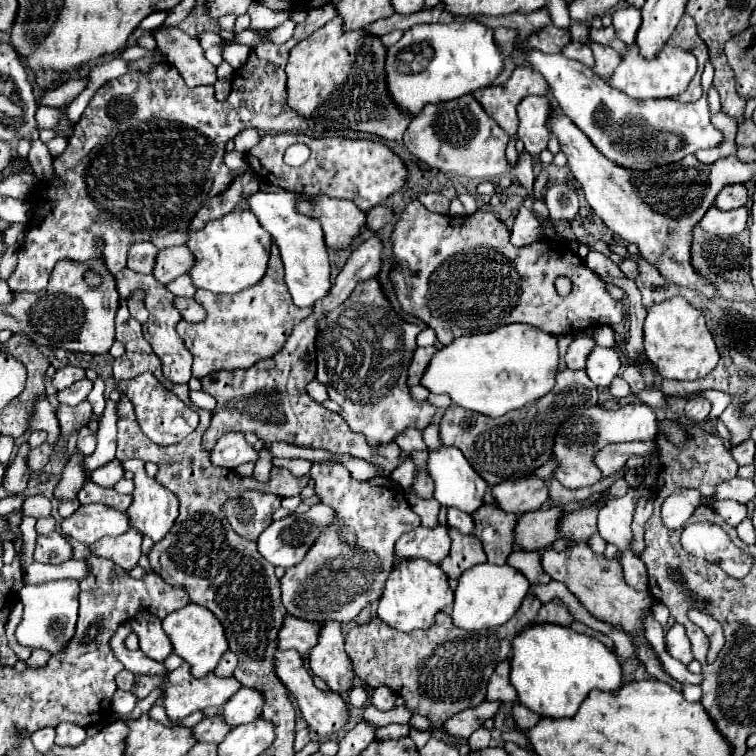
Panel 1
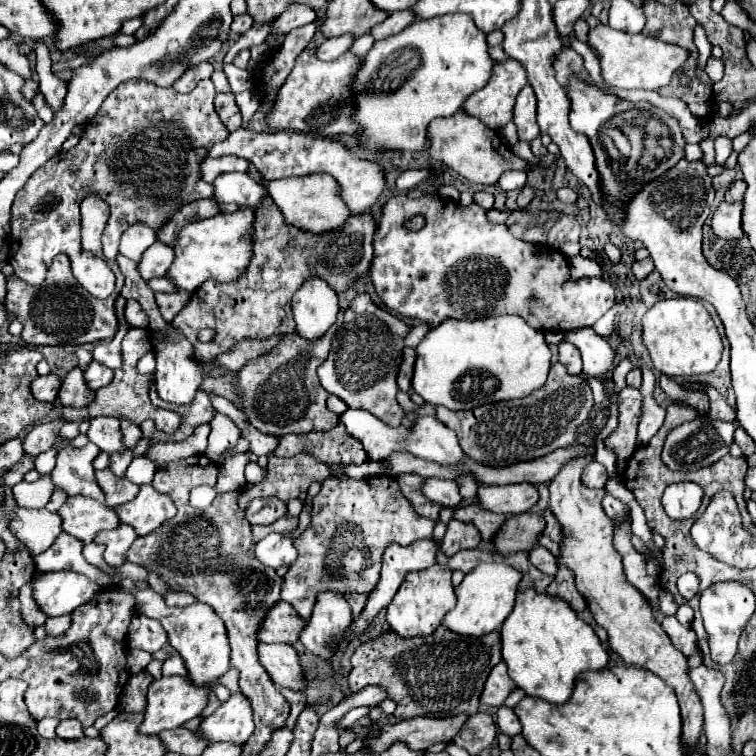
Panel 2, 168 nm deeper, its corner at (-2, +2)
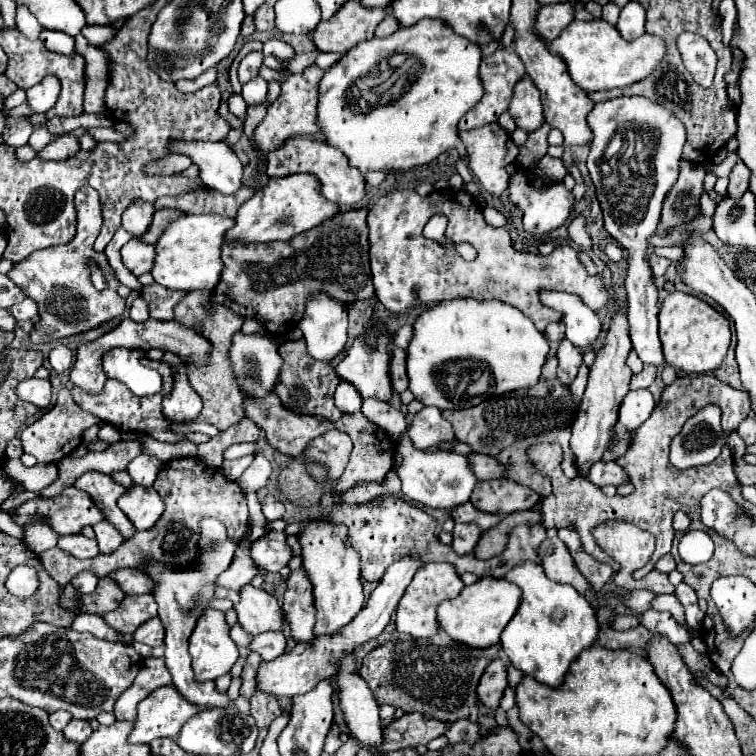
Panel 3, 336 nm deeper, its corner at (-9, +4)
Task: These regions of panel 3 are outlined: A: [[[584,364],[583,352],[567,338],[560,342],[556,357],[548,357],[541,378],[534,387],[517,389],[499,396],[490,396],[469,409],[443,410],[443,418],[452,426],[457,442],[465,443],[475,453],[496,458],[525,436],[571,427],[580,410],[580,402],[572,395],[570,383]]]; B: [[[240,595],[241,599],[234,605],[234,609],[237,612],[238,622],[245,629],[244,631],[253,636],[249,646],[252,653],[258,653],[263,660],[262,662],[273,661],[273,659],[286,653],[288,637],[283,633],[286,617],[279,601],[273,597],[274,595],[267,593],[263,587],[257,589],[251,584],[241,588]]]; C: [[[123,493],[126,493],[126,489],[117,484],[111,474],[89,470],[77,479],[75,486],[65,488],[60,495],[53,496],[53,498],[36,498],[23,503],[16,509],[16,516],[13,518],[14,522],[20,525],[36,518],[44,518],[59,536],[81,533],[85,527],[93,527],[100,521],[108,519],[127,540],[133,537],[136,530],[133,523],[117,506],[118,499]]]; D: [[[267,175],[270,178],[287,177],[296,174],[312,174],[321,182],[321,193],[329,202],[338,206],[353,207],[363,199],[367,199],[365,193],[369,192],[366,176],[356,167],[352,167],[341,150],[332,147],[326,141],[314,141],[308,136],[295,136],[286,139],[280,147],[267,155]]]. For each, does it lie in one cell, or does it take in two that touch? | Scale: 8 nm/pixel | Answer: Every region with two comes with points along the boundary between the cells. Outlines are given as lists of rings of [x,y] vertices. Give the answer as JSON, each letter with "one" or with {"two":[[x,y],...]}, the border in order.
{"A":{"two":[[556,357],[556,376],[562,382],[569,385]]},"B":{"two":[[282,632],[269,630],[253,636]]},"C":{"two":[[74,486],[84,490],[107,518]]},"D":"one"}

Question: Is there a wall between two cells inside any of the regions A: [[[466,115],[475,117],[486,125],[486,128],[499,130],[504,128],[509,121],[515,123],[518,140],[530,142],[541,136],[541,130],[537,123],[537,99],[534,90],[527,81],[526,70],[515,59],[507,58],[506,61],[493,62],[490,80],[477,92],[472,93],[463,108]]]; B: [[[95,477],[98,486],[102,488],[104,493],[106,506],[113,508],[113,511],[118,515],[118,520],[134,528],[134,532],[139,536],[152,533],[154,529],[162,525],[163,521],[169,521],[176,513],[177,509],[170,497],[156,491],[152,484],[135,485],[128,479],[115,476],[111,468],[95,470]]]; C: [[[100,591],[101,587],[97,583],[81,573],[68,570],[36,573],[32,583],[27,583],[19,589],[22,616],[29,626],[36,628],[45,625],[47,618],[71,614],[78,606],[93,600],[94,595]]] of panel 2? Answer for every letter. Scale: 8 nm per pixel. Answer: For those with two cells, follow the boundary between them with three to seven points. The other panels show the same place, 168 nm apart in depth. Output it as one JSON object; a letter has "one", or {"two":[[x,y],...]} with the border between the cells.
{"A":{"two":[[528,84],[515,96],[512,120]]},"B":{"two":[[140,486],[133,498],[117,504],[113,508]]},"C":{"two":[[32,583],[32,596],[47,617]]}}

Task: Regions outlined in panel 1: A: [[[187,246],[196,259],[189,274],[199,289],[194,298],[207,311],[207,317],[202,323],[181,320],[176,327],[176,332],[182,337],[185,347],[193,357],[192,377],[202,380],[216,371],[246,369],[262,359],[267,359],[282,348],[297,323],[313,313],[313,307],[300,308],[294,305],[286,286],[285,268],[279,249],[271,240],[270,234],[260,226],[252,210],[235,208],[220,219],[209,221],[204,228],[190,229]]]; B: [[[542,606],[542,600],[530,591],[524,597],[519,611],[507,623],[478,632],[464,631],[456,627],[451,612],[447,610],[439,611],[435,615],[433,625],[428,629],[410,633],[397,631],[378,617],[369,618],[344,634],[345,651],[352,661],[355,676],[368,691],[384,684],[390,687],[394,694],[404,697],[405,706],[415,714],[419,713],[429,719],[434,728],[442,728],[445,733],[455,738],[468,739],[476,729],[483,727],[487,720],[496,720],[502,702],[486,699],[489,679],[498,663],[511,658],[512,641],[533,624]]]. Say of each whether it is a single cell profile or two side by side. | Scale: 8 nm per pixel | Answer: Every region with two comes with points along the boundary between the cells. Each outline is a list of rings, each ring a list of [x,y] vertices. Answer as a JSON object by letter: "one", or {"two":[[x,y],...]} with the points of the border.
{"A":{"two":[[272,242],[267,269],[254,285],[235,293],[212,293],[204,288],[199,289]]},"B":{"two":[[486,699],[476,706],[470,706],[452,715],[443,724],[442,728]]}}

